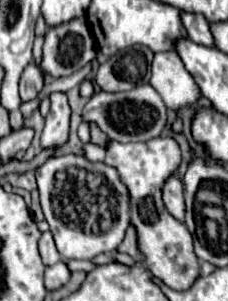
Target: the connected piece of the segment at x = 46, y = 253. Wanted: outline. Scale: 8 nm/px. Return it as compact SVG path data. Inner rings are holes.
M45 232L41 234L41 240L39 240L39 254L41 254L41 260L45 266L53 266L61 260L61 254L57 252L55 248L55 242L53 242L53 236L51 232Z

